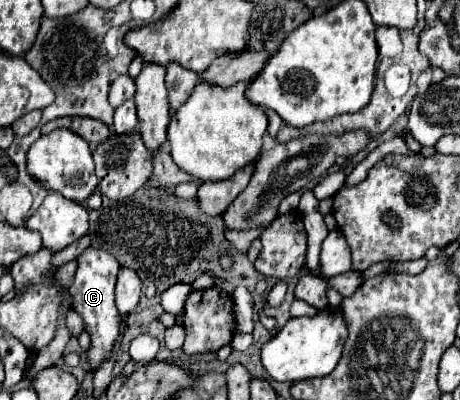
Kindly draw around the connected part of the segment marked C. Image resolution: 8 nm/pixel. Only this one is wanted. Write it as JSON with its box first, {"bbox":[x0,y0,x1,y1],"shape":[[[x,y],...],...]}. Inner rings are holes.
{"bbox":[68,246,122,372],"shape":[[[89,246],[79,255],[76,276],[74,276],[72,286],[68,288],[72,294],[72,310],[80,314],[84,322],[84,330],[90,334],[90,348],[86,352],[90,372],[98,370],[102,362],[110,360],[114,344],[120,336],[122,316],[114,304],[114,284],[116,284],[118,270],[120,270],[120,264],[116,262],[116,258],[102,248]]]}

